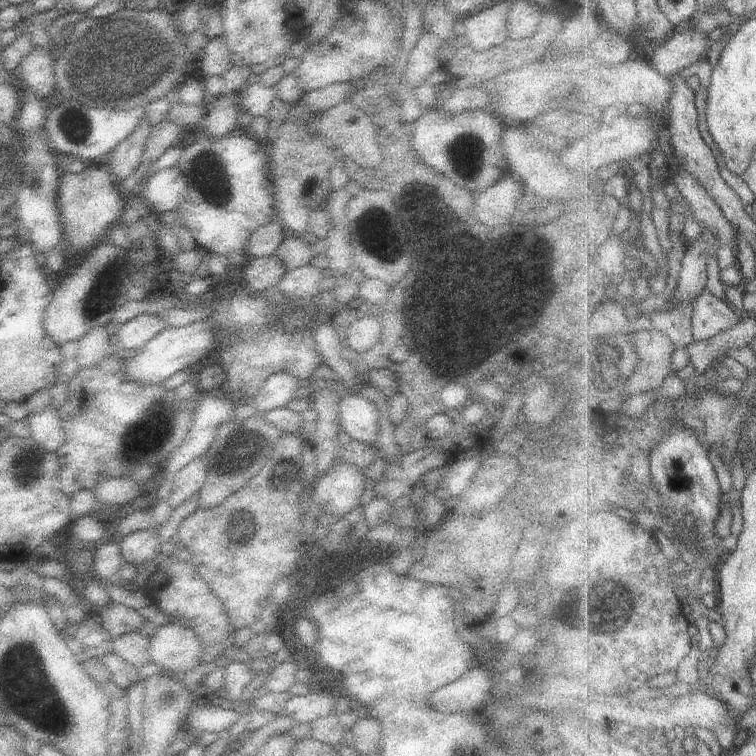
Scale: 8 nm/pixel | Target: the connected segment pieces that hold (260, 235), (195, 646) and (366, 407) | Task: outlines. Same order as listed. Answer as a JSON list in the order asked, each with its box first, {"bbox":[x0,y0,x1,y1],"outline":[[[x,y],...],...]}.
[{"bbox":[246,220,287,258],"outline":[[[273,220],[251,234],[246,245],[248,258],[269,257],[276,254],[283,243],[287,230],[279,220]]]},{"bbox":[147,622,202,681],"outline":[[[167,622],[162,626],[155,628],[153,635],[149,638],[147,644],[147,658],[150,663],[157,667],[161,666],[175,673],[179,681],[183,678],[186,671],[195,668],[201,663],[202,647],[199,638],[186,626]]]},{"bbox":[339,392,380,454],"outline":[[[340,392],[341,400],[339,406],[339,417],[340,417],[340,431],[349,435],[351,439],[370,443],[376,448],[377,454],[380,449],[378,446],[378,435],[379,435],[379,424],[378,424],[378,413],[376,407],[362,398],[355,392]]]}]

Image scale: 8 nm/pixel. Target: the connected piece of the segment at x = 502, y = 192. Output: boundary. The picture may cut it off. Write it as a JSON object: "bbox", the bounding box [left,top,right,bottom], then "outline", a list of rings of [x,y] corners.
{"bbox":[474,172,523,228],"outline":[[[509,172],[505,176],[501,176],[493,187],[474,196],[476,201],[474,212],[477,214],[477,218],[489,228],[503,226],[511,220],[511,214],[523,194],[519,180],[513,178]]]}

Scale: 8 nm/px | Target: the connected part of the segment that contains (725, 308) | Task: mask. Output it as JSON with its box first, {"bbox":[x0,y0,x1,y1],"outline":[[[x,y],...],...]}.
{"bbox":[693,289,742,342],"outline":[[[705,289],[693,304],[693,339],[700,342],[709,341],[735,327],[741,318],[742,313],[727,300],[718,298]]]}

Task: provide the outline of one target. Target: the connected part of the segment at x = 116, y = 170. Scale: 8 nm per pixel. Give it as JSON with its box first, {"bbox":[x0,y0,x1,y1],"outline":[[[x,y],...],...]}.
{"bbox":[108,116,151,186],"outline":[[[145,116],[133,133],[108,155],[108,164],[117,186],[117,182],[125,181],[138,170],[150,131],[151,127]]]}

